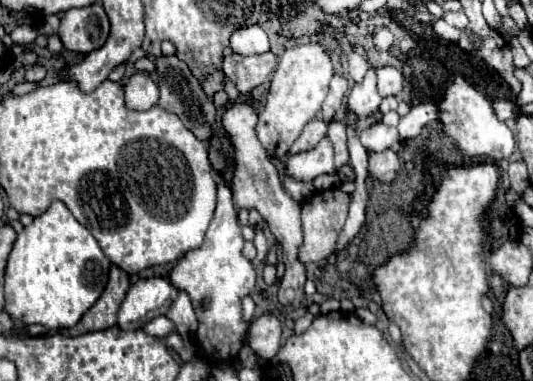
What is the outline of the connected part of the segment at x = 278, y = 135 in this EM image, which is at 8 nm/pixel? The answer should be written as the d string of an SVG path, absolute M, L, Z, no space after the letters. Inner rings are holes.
M302 43L298 47L290 47L284 51L268 91L268 101L260 111L258 119L258 139L268 149L270 155L284 157L290 145L298 139L302 127L316 117L322 101L328 93L328 83L334 75L332 49L322 43Z

